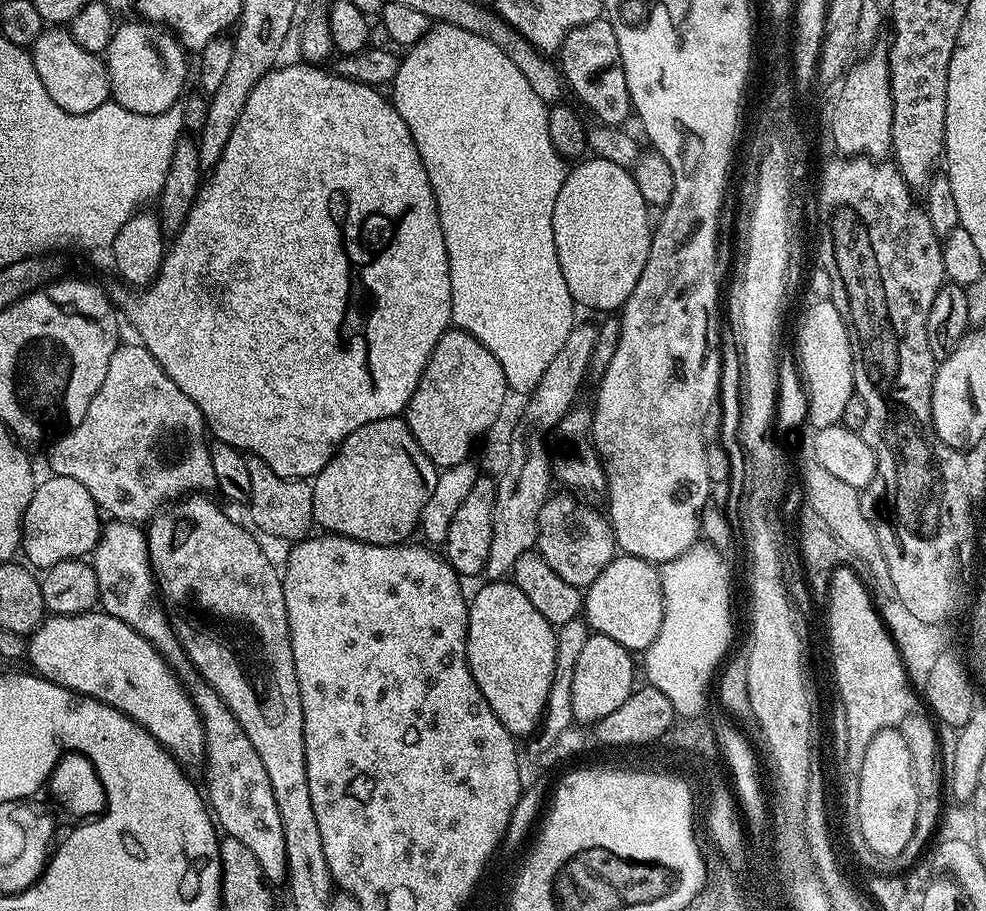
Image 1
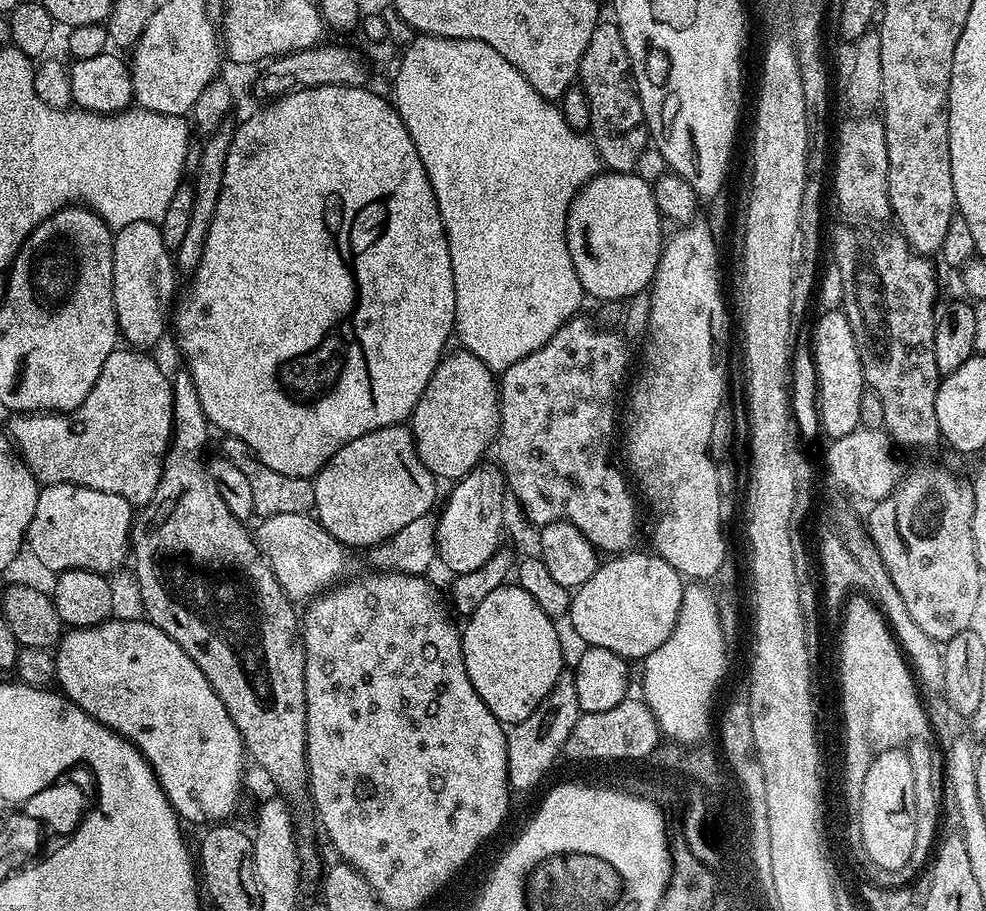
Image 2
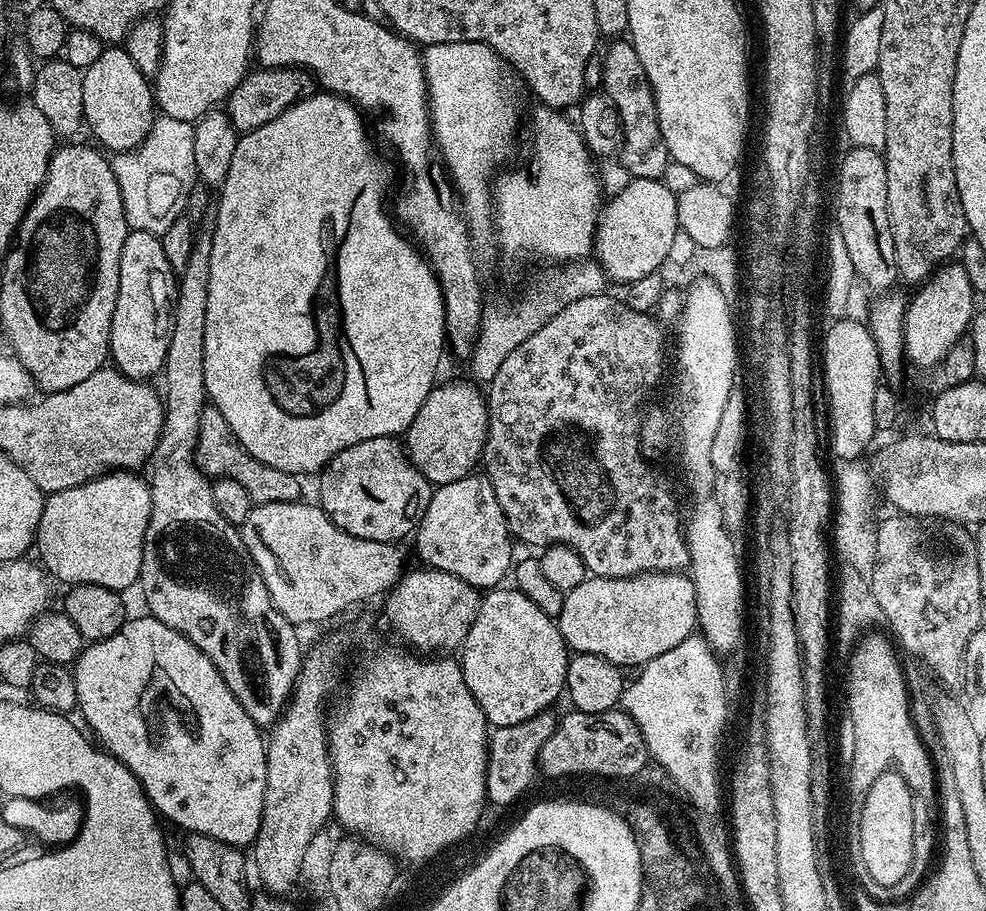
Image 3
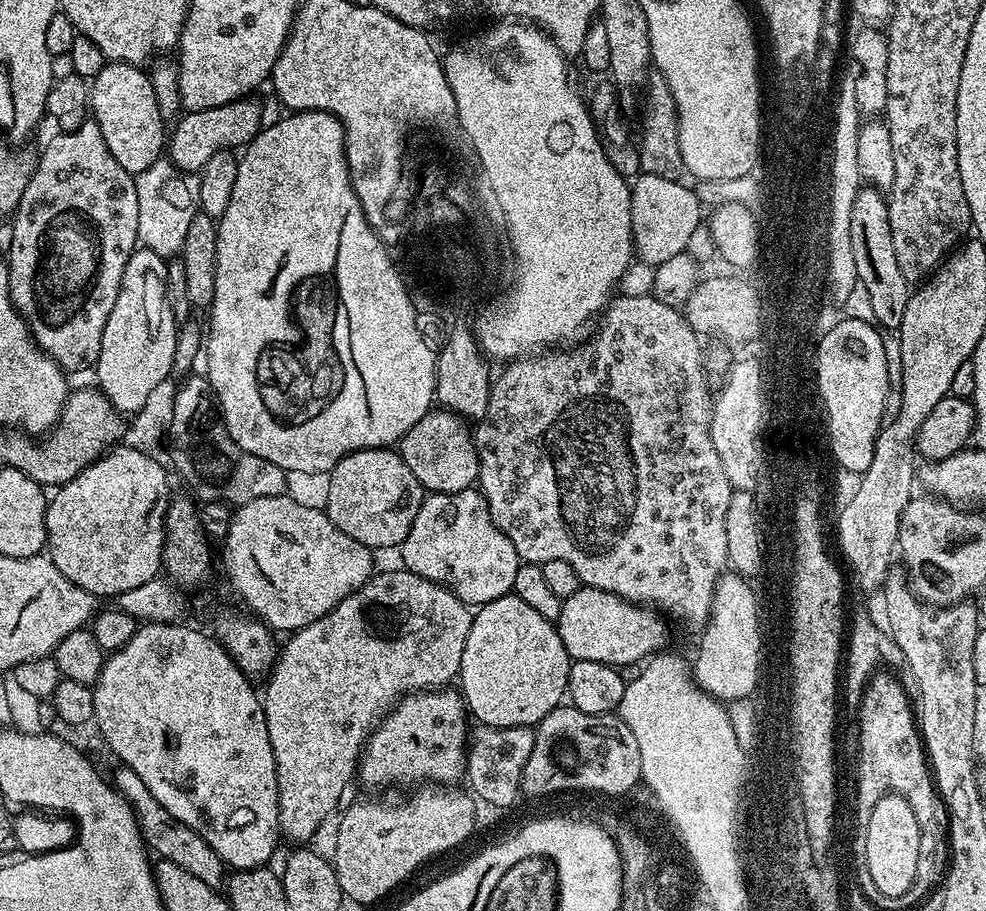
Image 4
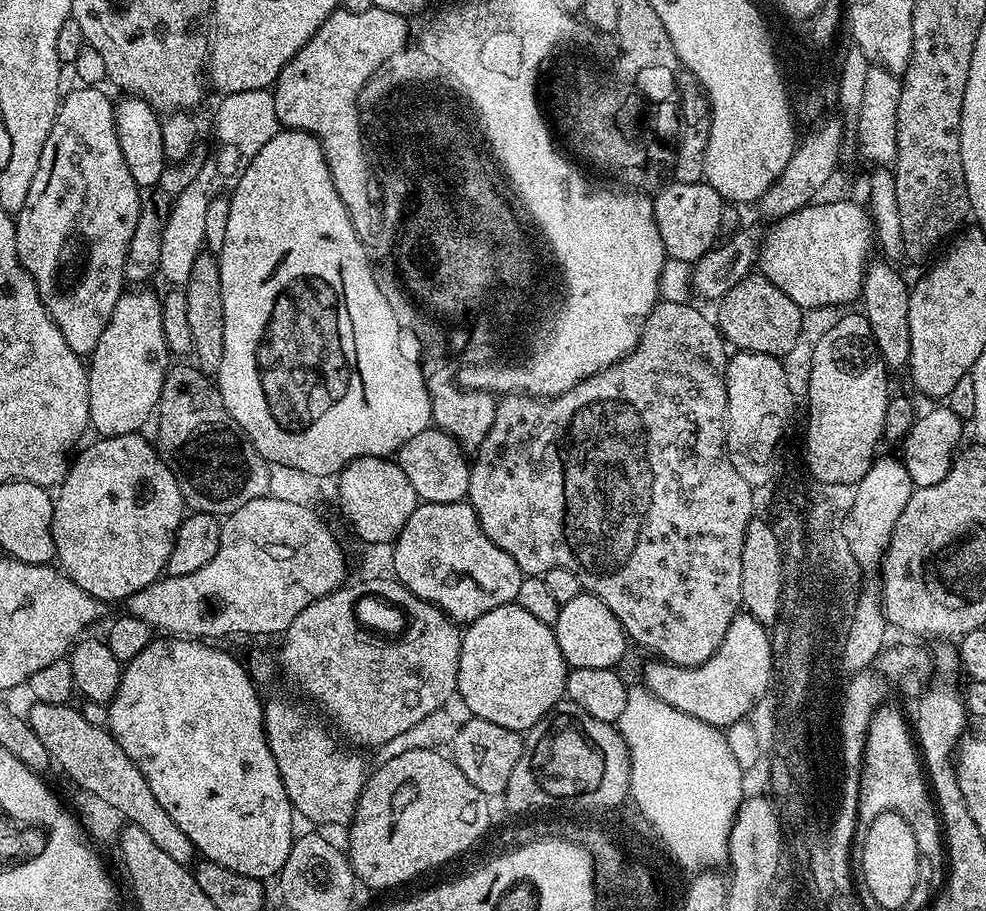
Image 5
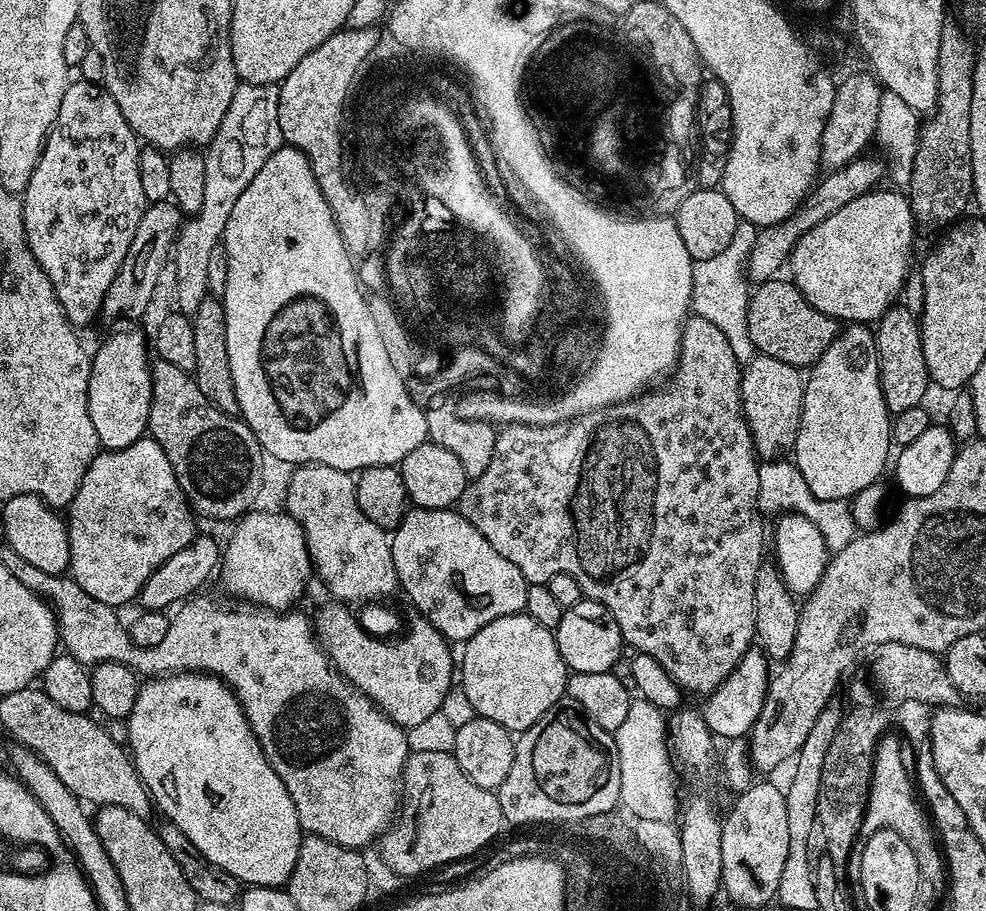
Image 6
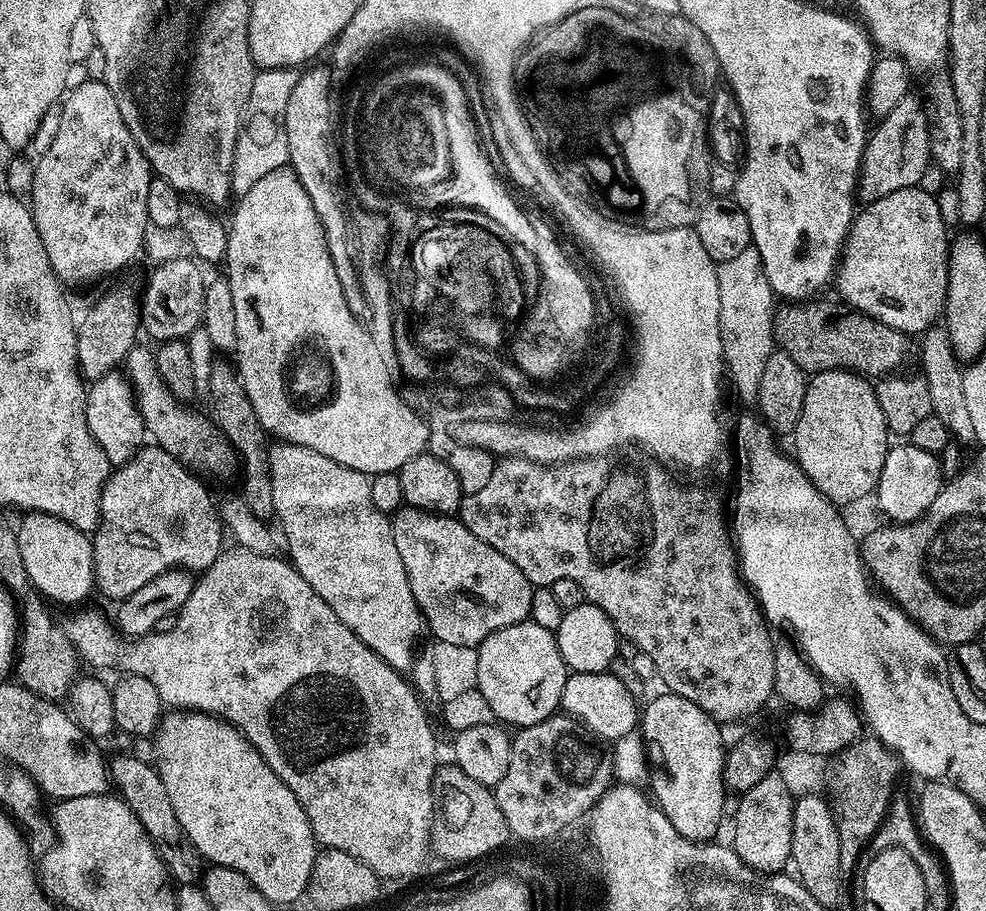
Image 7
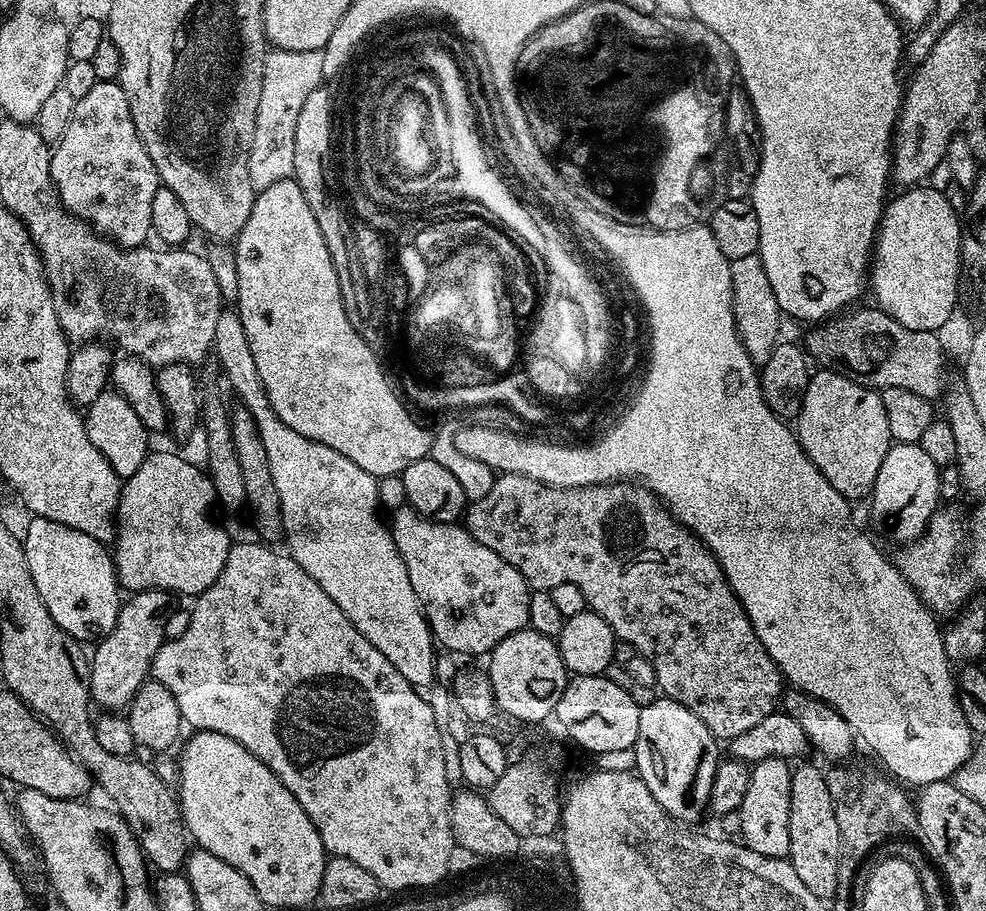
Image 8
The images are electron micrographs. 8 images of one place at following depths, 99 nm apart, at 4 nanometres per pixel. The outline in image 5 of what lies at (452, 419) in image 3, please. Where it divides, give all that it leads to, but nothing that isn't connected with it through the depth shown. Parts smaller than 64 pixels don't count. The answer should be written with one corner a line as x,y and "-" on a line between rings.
430,426
422,430
422,434
414,434
410,442
401,446
398,463
402,474
414,486
414,494
425,504
434,502
461,502
467,497
470,478
468,469
470,460
465,449
450,434
441,432
439,428

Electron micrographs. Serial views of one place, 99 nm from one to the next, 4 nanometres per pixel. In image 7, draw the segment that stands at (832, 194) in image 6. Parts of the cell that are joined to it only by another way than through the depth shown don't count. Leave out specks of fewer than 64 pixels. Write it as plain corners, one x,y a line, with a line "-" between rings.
907,94
901,98
896,106
886,114
877,124
876,129
871,129
867,137
864,153
860,159
860,170
858,175
858,196
864,204
873,204
878,198
886,198
886,194
894,194
894,190
903,188
915,188
921,183
924,171
930,168
930,157
928,155
928,120
925,109
918,101

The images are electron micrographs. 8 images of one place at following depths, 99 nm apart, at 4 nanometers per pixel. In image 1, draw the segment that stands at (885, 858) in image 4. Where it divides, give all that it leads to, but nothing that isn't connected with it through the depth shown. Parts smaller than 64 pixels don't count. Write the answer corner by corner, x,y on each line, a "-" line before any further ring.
899,727
884,728
874,734
866,749
863,759
861,780
858,786
858,822
861,824
862,836
876,856
893,856
906,847
906,842
914,834
912,816
916,816
916,792
912,792
912,776
908,772
908,753
906,738
902,738

